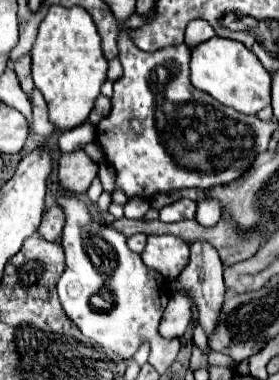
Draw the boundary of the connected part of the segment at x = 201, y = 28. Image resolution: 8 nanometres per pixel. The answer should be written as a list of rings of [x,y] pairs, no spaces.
[[[193,20],[193,22],[187,24],[185,44],[187,46],[197,46],[201,42],[207,42],[213,36],[215,36],[215,30],[211,28],[209,22],[205,22],[205,20]]]

